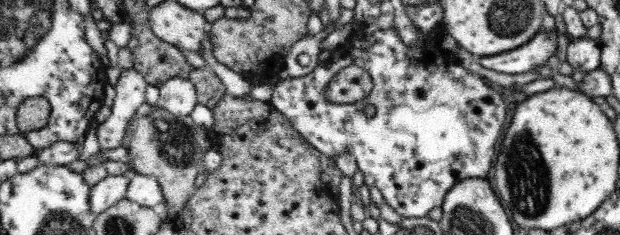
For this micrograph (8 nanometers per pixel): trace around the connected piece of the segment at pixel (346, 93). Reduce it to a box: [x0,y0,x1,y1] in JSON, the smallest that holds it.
[326,66,374,104]

